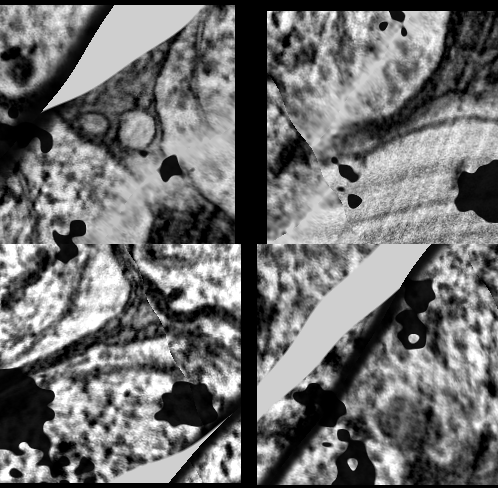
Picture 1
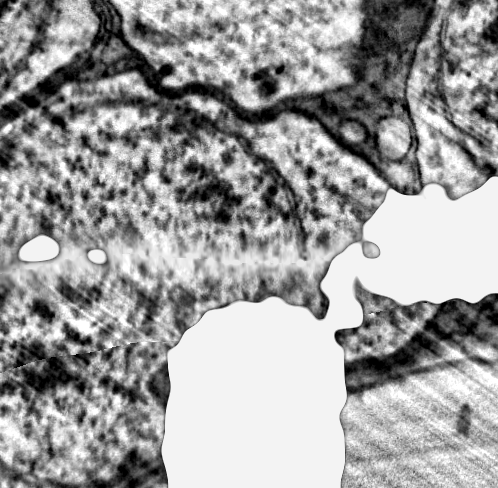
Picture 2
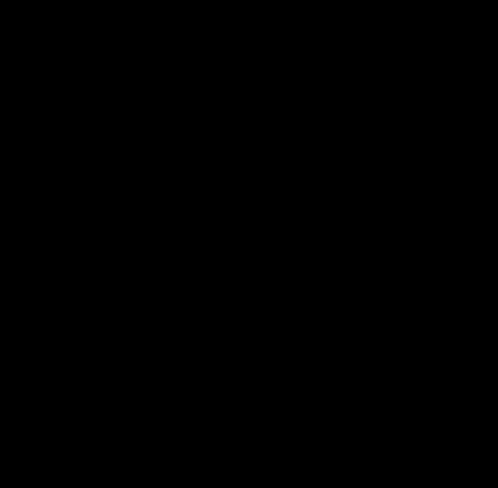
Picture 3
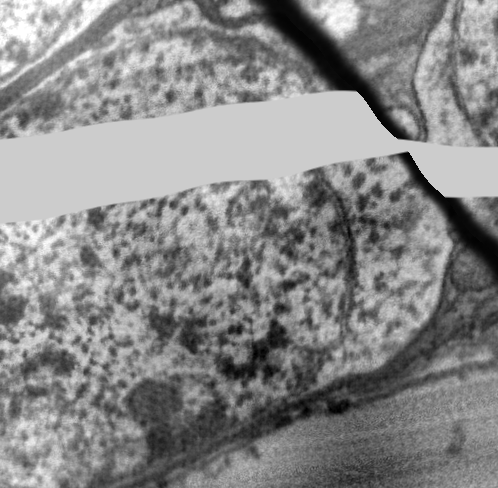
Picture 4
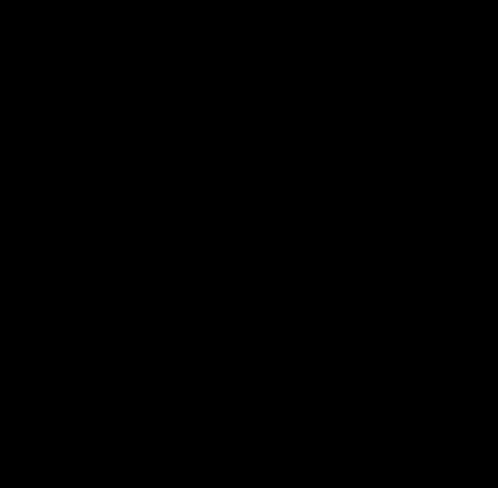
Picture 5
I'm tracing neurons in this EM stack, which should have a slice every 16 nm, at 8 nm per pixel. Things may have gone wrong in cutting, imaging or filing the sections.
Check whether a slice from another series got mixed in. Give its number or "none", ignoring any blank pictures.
none

